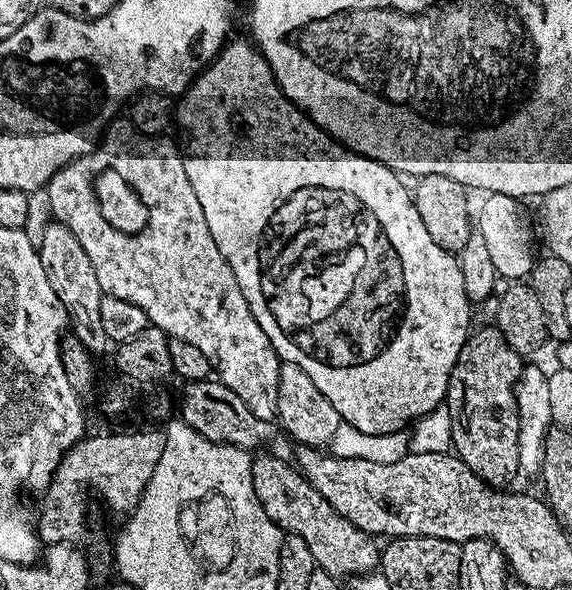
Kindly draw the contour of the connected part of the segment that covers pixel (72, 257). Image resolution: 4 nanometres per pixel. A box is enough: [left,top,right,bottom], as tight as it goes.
[38,222,109,354]

